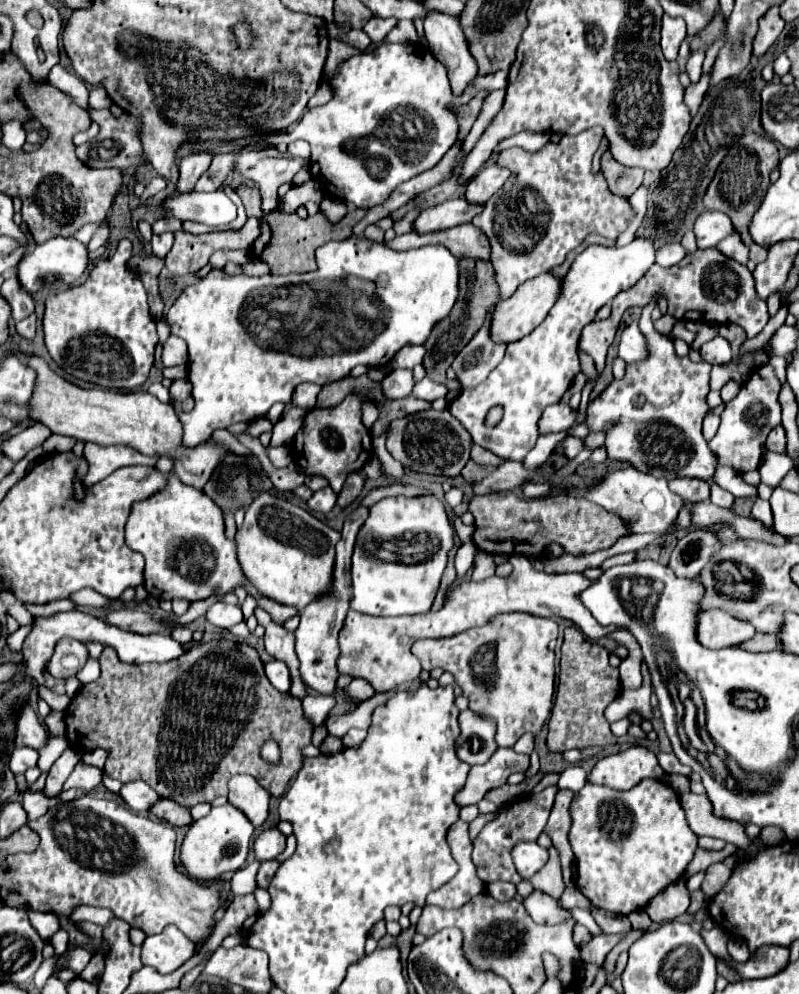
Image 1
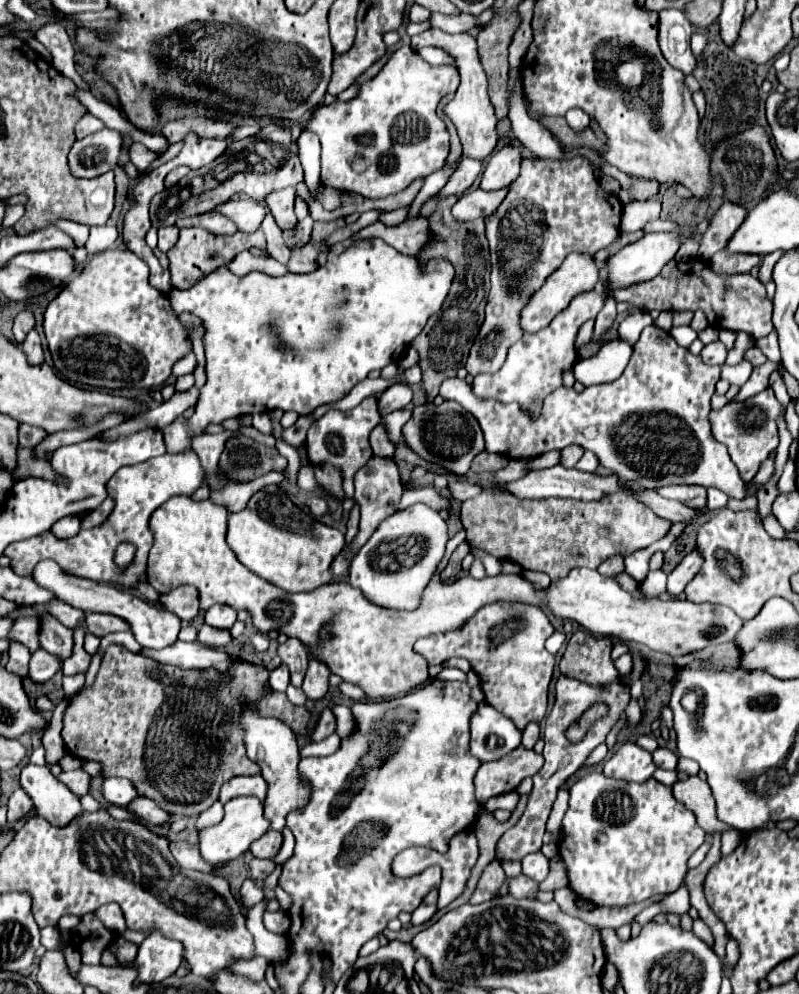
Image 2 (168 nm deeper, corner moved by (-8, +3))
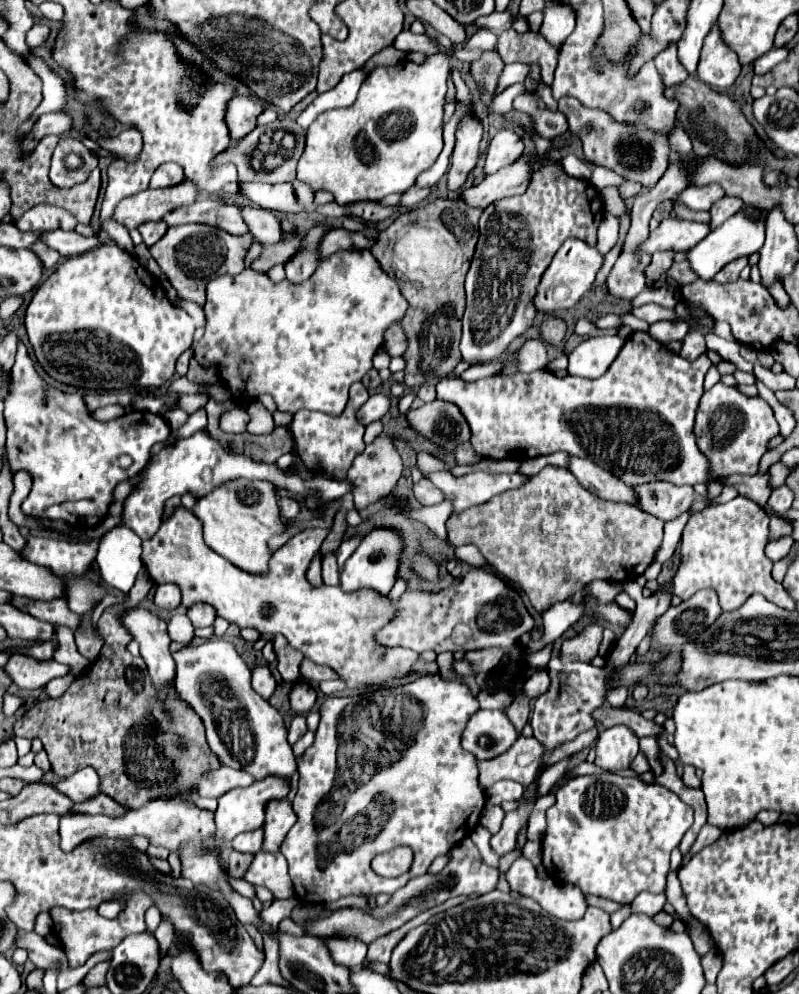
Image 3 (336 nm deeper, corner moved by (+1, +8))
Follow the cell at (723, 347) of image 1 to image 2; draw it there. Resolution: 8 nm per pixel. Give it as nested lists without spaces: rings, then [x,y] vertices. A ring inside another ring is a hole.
[[[717,340],[717,342],[707,344],[707,346],[703,348],[701,356],[703,356],[703,362],[705,362],[705,364],[717,364],[717,366],[721,366],[721,364],[725,364],[727,348],[725,348],[725,344],[723,344],[721,340]]]

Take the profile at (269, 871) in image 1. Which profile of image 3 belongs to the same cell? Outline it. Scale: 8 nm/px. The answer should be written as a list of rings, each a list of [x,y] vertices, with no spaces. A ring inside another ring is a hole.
[[[232,851],[230,853],[230,859],[228,859],[228,873],[232,877],[242,877],[248,869],[248,865],[252,863],[254,855],[250,853],[238,853],[238,851]]]

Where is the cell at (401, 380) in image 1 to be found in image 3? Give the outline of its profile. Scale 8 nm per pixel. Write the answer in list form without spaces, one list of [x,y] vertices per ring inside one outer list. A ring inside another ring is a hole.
[[[376,393],[360,407],[360,411],[356,413],[356,419],[360,419],[360,423],[364,425],[370,425],[372,421],[382,419],[388,413],[388,409],[390,409],[390,397]]]

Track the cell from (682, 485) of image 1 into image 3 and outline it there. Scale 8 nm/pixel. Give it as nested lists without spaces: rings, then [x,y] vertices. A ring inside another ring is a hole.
[[[644,483],[634,489],[638,495],[638,507],[648,515],[656,515],[664,523],[688,511],[694,501],[692,487],[676,487],[672,483]]]

